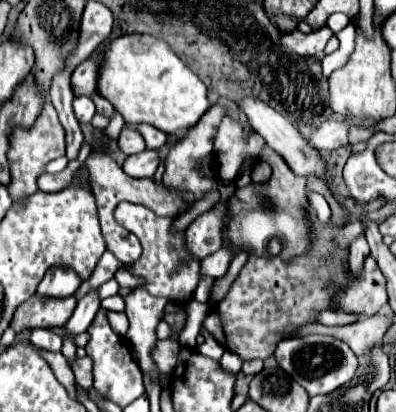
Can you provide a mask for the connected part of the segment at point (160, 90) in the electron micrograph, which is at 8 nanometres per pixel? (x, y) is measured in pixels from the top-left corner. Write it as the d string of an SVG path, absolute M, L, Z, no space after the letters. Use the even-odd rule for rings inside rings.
M124 34L106 46L98 66L96 92L122 114L126 124L144 122L166 134L184 134L210 106L204 82L164 40L150 34Z

